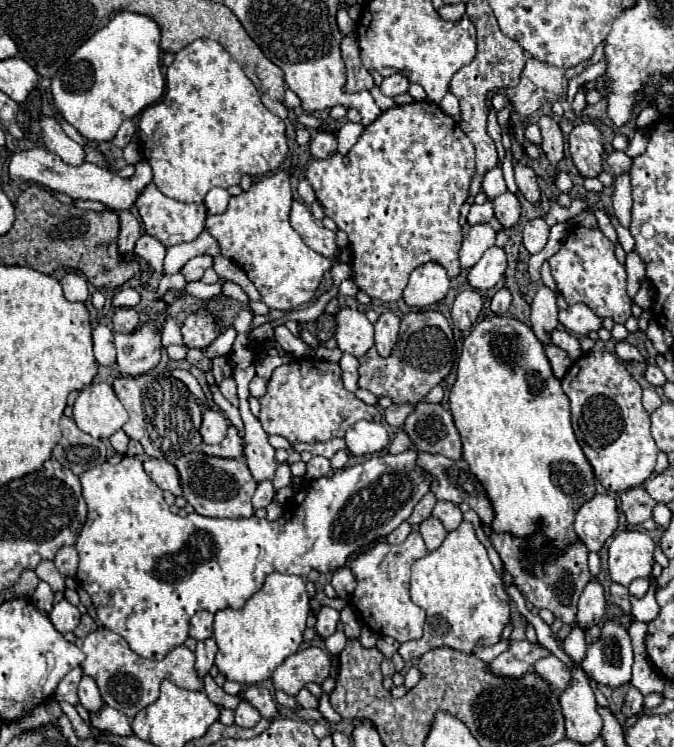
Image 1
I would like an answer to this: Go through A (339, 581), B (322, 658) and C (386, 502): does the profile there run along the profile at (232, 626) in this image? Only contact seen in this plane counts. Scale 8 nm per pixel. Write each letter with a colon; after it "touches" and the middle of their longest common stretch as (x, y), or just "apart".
A: apart
B: touches (282, 663)
C: touches (260, 588)

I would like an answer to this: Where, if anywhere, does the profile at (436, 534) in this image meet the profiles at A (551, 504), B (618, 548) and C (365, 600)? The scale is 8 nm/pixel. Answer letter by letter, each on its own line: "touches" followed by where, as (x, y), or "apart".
A: apart
B: apart
C: touches (423, 540)

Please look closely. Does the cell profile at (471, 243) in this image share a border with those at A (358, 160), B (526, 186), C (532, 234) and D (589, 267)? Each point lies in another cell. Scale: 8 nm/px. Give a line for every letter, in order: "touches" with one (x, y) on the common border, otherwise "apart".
A: touches (458, 253)
B: apart
C: apart
D: apart

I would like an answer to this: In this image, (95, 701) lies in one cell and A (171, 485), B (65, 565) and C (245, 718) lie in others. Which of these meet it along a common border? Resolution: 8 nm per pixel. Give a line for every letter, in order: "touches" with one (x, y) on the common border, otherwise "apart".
A: apart
B: apart
C: apart

